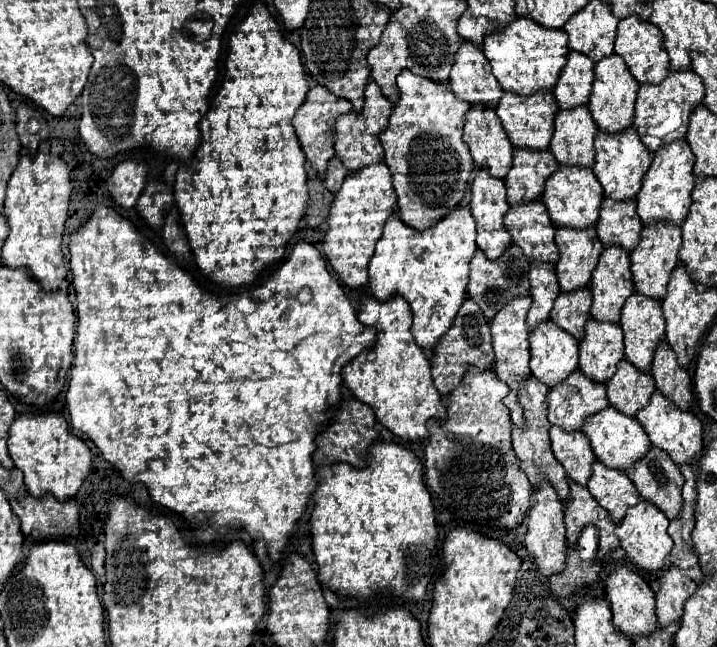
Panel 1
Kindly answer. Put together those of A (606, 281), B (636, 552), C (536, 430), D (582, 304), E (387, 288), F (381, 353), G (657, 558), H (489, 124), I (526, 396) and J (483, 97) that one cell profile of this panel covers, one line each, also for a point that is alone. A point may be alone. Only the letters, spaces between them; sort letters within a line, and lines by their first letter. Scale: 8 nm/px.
A
B G
C I
D
E
F
H
J

